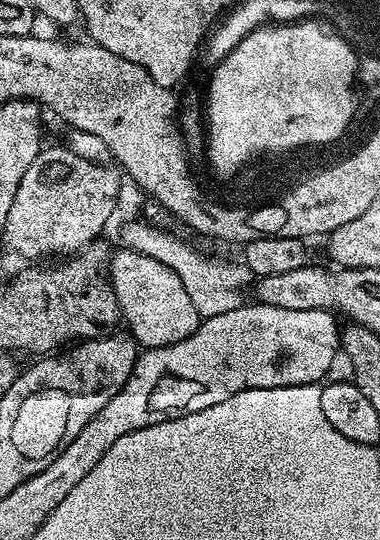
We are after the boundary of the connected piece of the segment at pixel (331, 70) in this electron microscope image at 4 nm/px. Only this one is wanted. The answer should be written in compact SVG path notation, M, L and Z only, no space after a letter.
M300 20L295 21L292 24L265 24L261 26L260 29L253 30L250 32L246 38L238 44L238 46L230 52L225 58L220 59L216 64L217 67L213 70L213 79L209 82L209 105L207 105L208 114L211 116L210 124L210 134L209 134L209 144L211 146L211 152L213 153L213 158L217 158L217 167L224 168L225 170L231 169L232 166L237 166L237 162L241 162L241 158L249 158L249 154L255 153L256 150L278 150L281 148L284 151L296 151L296 146L321 146L324 142L333 142L337 137L340 136L341 133L344 132L345 129L349 126L349 121L354 120L357 112L353 108L353 57L351 56L351 48L349 47L349 43L345 38L341 36L341 34L337 32L332 32L332 34L328 34L327 31L324 30L321 26L316 26L316 21L313 20Z

